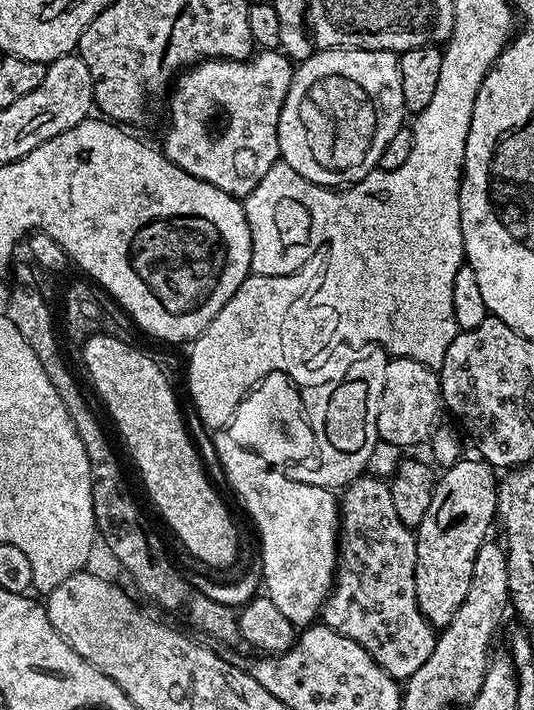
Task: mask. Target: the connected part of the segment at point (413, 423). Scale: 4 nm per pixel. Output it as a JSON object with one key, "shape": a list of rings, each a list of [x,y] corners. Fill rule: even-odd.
{"shape":[[[392,356],[388,361],[385,372],[385,381],[382,385],[381,402],[378,405],[378,422],[376,423],[376,435],[385,444],[393,444],[402,450],[408,450],[415,444],[420,444],[431,437],[437,427],[440,412],[442,413],[442,401],[440,398],[440,377],[431,368],[427,368],[422,362],[414,362],[414,358],[405,356]]]}

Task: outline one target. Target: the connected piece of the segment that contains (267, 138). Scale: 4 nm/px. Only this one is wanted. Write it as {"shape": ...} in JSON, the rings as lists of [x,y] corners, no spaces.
{"shape":[[[260,50],[247,60],[202,60],[198,64],[193,64],[191,68],[181,71],[175,77],[174,87],[171,89],[170,97],[172,101],[168,104],[168,129],[164,132],[164,145],[162,151],[164,157],[170,162],[174,162],[186,174],[222,190],[226,194],[243,198],[251,194],[254,186],[262,182],[262,178],[280,160],[280,143],[278,142],[278,122],[282,114],[282,106],[286,102],[286,94],[292,85],[292,73],[294,71],[293,61],[289,60],[283,52],[279,50]]]}

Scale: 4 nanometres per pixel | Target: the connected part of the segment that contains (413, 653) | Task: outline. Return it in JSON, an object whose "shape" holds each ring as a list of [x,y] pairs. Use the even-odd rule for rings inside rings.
{"shape":[[[361,474],[355,481],[343,489],[338,503],[340,506],[340,538],[338,541],[336,582],[332,586],[332,592],[328,596],[328,601],[324,603],[322,623],[330,630],[334,630],[338,634],[344,634],[346,638],[354,638],[354,642],[358,642],[358,646],[362,646],[362,650],[366,650],[366,654],[370,654],[370,658],[374,658],[374,662],[378,662],[378,666],[382,666],[382,670],[389,672],[396,680],[406,682],[412,677],[414,670],[419,670],[426,663],[426,658],[430,658],[430,654],[434,654],[434,646],[436,645],[438,635],[437,629],[433,628],[429,624],[428,619],[422,614],[422,610],[418,606],[416,591],[414,590],[416,533],[413,529],[407,528],[404,525],[402,518],[398,518],[398,513],[394,511],[394,498],[392,497],[391,487],[381,477],[371,474]]]}

